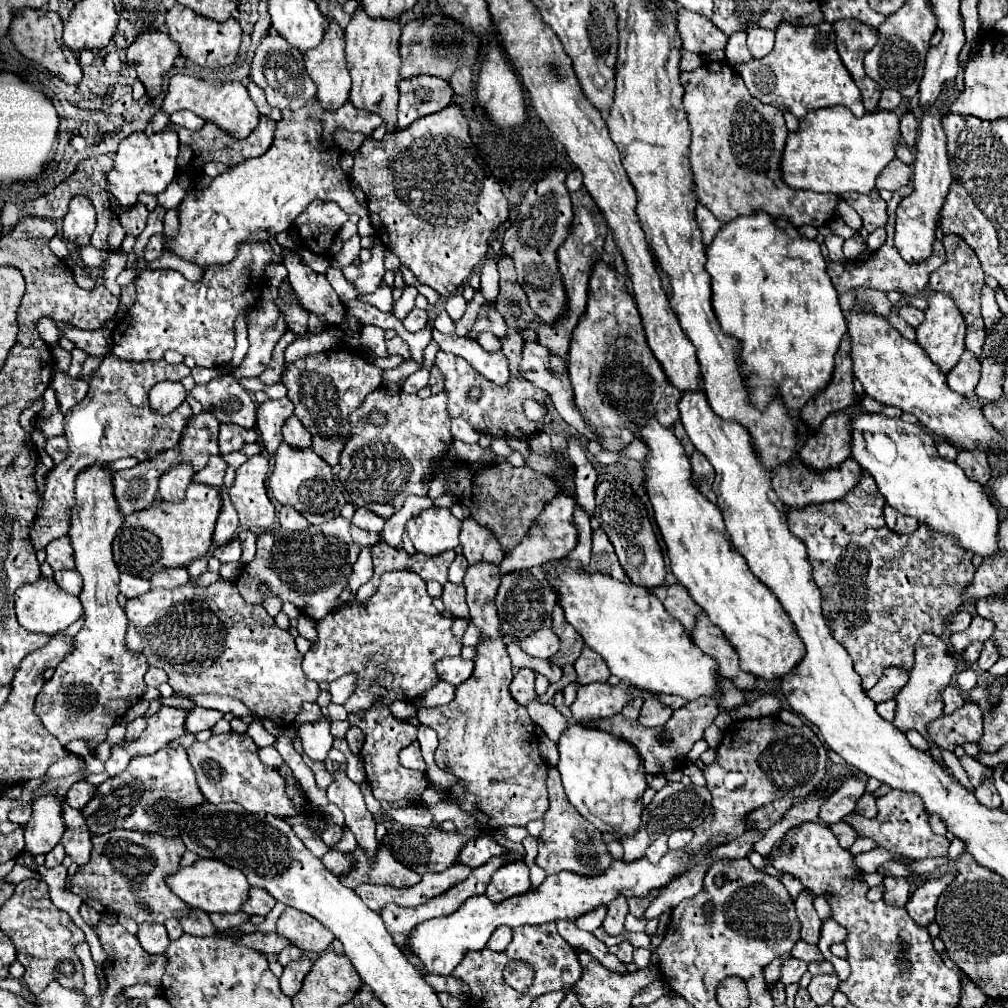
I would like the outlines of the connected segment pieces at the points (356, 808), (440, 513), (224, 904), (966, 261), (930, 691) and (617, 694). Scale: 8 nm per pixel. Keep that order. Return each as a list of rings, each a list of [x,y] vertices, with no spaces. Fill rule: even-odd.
[[[340,766],[338,770],[332,770],[332,784],[328,788],[328,800],[342,808],[346,816],[346,826],[354,832],[358,840],[358,848],[364,850],[364,854],[372,860],[378,852],[378,840],[374,836],[376,824],[372,822],[372,814],[368,812],[364,798],[360,794],[358,784],[354,784],[346,776],[346,766]]]
[[[428,508],[418,518],[408,520],[406,524],[408,536],[416,548],[416,552],[438,556],[446,550],[454,550],[458,546],[460,520],[452,516],[448,508]]]
[[[200,858],[196,860],[192,866],[180,868],[176,874],[168,874],[166,876],[166,886],[186,904],[190,904],[192,908],[204,910],[206,914],[212,912],[236,912],[240,910],[240,906],[244,904],[244,898],[248,896],[248,882],[244,878],[244,874],[236,868],[226,866],[224,862],[218,860],[210,860],[210,858]]]
[[[944,234],[942,244],[946,248],[946,264],[942,264],[930,276],[928,288],[934,292],[944,292],[956,302],[960,314],[966,320],[966,342],[964,344],[968,350],[980,356],[980,346],[984,344],[984,320],[980,314],[980,286],[984,286],[984,270],[976,254],[972,254],[972,248],[958,234]]]
[[[932,634],[920,636],[920,640],[916,642],[914,668],[910,670],[910,678],[908,678],[906,686],[896,696],[894,724],[898,730],[902,730],[902,732],[918,730],[932,744],[932,738],[928,736],[926,728],[930,722],[934,722],[938,716],[942,716],[942,706],[944,706],[942,704],[942,690],[951,681],[951,675],[955,674],[956,666],[957,660],[942,638],[936,638]]]
[[[592,682],[578,688],[578,698],[570,706],[570,710],[576,720],[610,718],[618,714],[630,700],[630,694],[622,686],[612,686],[608,682]]]

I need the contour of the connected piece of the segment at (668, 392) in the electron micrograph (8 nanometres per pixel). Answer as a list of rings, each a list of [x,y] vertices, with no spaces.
[[[602,260],[596,262],[592,270],[588,286],[588,306],[572,336],[572,346],[568,352],[568,378],[574,390],[576,406],[586,424],[592,426],[592,432],[600,436],[600,446],[604,450],[620,452],[624,446],[628,446],[634,438],[638,438],[638,430],[640,426],[644,426],[646,418],[658,418],[660,424],[666,428],[672,428],[674,422],[680,418],[678,402],[682,394],[674,386],[668,386],[660,362],[656,362],[652,350],[646,344],[640,314],[632,296],[626,292],[624,282],[616,280],[616,272]]]

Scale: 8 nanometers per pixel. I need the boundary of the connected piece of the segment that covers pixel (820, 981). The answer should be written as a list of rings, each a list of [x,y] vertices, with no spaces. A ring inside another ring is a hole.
[[[820,974],[820,976],[814,976],[810,986],[808,986],[808,992],[812,996],[812,1000],[818,1004],[818,1006],[824,1006],[832,1000],[834,992],[838,990],[838,976],[836,974]]]

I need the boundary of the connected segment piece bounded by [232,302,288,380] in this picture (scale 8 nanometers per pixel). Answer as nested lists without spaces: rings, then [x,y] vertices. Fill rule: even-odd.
[[[260,302],[248,312],[248,340],[250,348],[240,366],[232,370],[232,378],[256,378],[260,376],[272,356],[276,342],[286,334],[286,320],[274,302]]]

